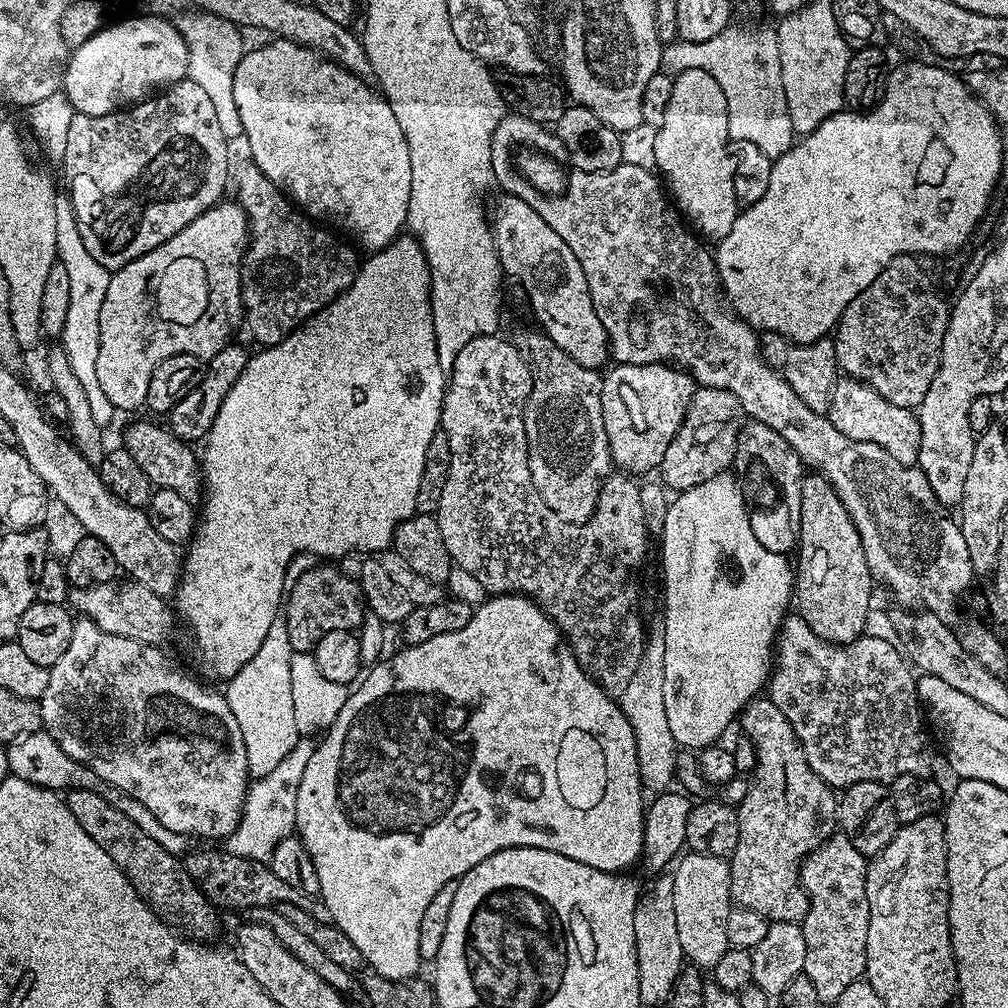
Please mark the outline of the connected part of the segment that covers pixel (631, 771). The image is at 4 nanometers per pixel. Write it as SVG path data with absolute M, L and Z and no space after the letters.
M509 594L507 596L493 595L491 598L485 599L473 611L470 622L466 622L466 626L462 630L454 630L450 634L438 634L438 638L430 638L430 642L410 644L401 647L401 649L401 652L394 653L389 660L384 658L377 663L373 663L363 673L358 687L355 690L349 691L346 706L342 706L342 710L338 713L338 718L334 718L334 722L328 727L328 731L323 733L321 740L324 741L319 741L315 745L310 762L302 770L302 780L298 782L297 802L294 811L294 828L298 833L301 843L304 844L306 850L309 852L310 858L313 859L314 868L318 874L318 882L321 883L318 896L324 902L331 923L335 924L337 928L340 928L342 934L346 934L346 938L350 938L350 942L354 942L354 946L358 946L365 965L371 971L376 972L382 978L407 981L410 976L408 972L416 972L422 967L422 961L418 954L418 929L420 923L422 923L422 914L426 911L426 902L430 902L430 898L438 890L442 890L442 886L446 886L448 879L459 880L471 868L478 866L478 862L490 858L490 854L501 852L507 848L554 850L558 854L566 854L566 858L574 858L574 862L582 862L586 866L594 866L594 870L602 870L603 872L613 874L623 873L625 870L628 870L624 868L630 867L636 859L641 859L644 850L644 813L646 811L646 799L644 800L644 796L646 797L646 789L640 778L638 750L634 742L634 730L630 730L630 722L626 722L626 714L620 709L619 703L595 681L591 680L582 670L582 666L578 666L578 662L574 658L570 646L564 640L564 635L560 633L556 623L541 610L534 600L530 600L527 596L521 596L519 594Z

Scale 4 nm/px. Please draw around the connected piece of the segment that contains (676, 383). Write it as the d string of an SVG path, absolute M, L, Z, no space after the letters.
M667 362L616 364L600 382L602 422L613 465L628 474L659 469L670 438L678 434L698 385L683 368Z

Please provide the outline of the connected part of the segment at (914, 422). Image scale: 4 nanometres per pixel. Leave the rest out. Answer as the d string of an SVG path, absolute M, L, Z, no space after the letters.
M837 379L826 415L834 430L846 434L846 438L854 438L858 442L874 442L882 446L886 454L898 458L898 462L916 464L922 442L917 413L910 408L894 406L894 402L886 402L882 394L878 394L861 380Z

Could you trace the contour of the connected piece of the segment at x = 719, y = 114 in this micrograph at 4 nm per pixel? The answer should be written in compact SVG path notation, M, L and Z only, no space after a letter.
M708 71L677 73L662 126L657 129L654 156L663 187L679 215L703 239L719 240L730 232L740 213L734 198L735 157L729 146L729 110L721 86Z

